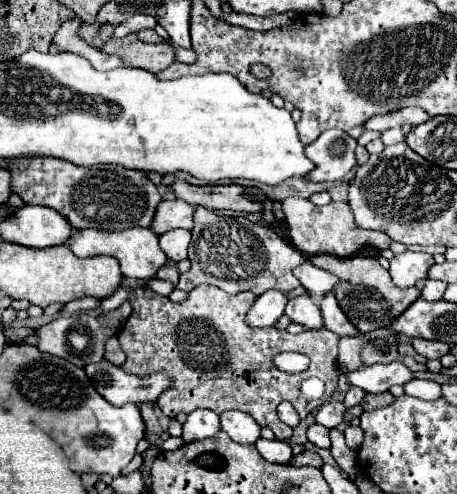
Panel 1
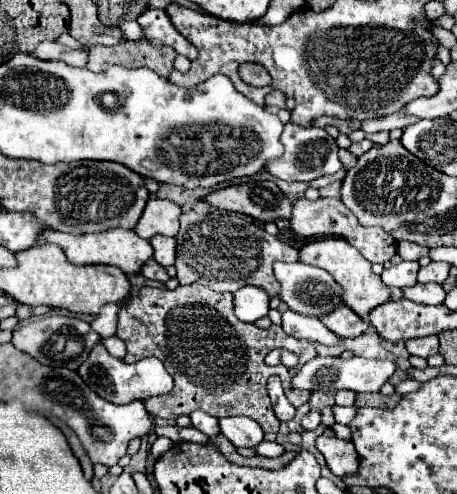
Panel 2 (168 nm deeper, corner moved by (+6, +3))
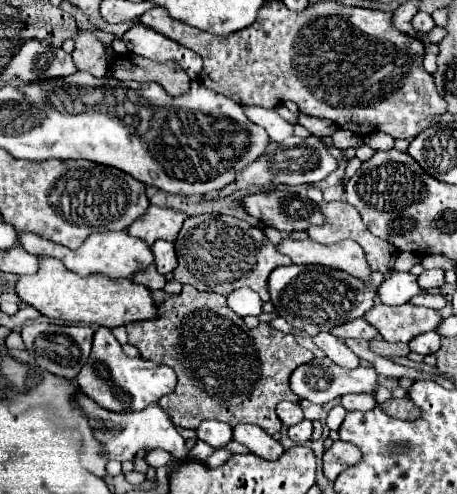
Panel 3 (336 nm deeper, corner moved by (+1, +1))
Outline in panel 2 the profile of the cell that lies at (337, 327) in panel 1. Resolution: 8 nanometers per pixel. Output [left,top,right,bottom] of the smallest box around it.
[323,306,369,338]

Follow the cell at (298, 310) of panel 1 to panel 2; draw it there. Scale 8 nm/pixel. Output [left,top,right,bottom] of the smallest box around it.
[281,310,341,346]

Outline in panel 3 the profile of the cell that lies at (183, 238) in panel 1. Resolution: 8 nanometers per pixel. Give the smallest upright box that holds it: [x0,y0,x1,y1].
[152,240,176,274]

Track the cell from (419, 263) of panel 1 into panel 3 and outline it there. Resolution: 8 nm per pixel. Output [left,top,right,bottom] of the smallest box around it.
[378,272,420,306]

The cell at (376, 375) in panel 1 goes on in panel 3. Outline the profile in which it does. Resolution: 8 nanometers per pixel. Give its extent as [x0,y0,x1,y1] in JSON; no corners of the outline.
[290,358,378,404]

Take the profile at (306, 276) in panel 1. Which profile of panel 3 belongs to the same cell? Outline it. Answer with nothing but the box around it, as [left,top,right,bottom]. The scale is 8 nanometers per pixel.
[268,266,384,336]

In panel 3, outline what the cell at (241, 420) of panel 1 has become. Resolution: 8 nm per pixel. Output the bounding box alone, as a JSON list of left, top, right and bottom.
[232,424,284,460]

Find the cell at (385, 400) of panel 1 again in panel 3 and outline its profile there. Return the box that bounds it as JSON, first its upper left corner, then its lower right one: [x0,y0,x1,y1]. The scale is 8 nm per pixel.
[378,396,420,420]

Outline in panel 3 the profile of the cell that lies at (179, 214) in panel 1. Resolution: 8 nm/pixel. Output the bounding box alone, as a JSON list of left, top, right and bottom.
[128,206,186,246]

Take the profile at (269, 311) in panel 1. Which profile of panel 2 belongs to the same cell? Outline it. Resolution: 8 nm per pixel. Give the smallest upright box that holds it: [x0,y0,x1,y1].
[233,286,269,322]

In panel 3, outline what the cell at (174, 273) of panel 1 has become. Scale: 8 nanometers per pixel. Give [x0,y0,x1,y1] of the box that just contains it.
[132,264,166,288]

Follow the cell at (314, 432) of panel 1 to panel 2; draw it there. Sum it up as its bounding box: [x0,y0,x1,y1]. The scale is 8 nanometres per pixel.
[317,436,359,476]

